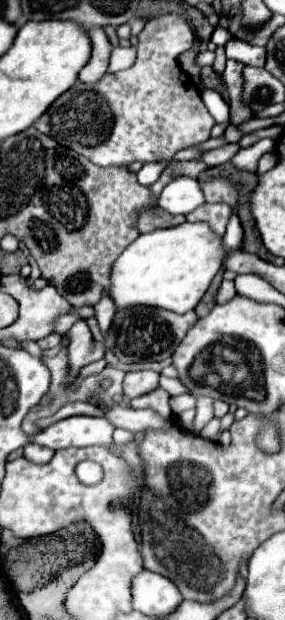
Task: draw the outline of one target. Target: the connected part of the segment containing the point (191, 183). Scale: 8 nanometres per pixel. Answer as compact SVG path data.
M187 175L171 179L171 183L159 195L159 207L171 215L187 215L203 203L205 197L199 189L199 181Z

